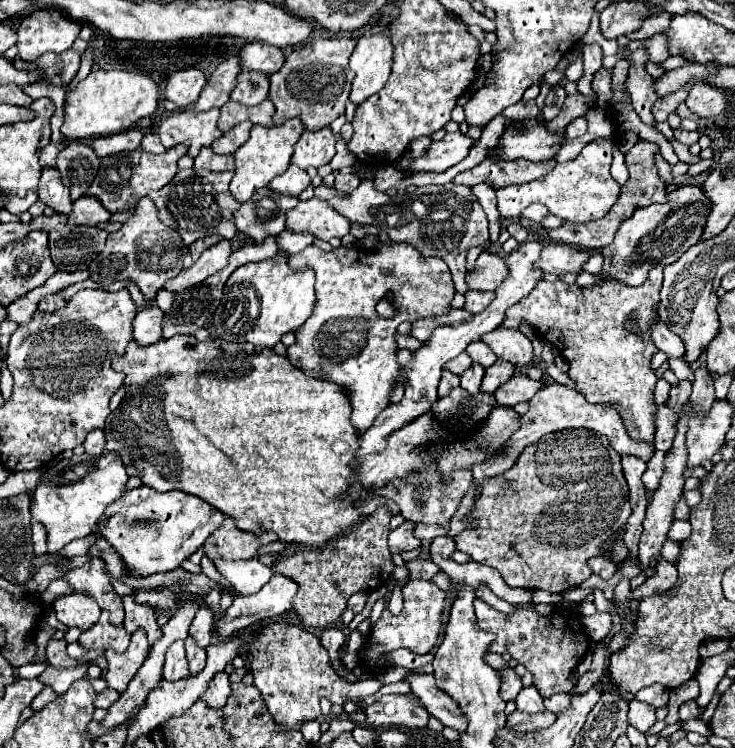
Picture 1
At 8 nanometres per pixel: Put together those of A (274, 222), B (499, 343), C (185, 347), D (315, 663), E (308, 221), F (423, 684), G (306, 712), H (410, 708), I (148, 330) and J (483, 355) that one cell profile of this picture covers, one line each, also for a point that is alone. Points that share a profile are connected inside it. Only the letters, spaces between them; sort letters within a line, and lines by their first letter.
A
B
C
D G
E
F
H
I
J

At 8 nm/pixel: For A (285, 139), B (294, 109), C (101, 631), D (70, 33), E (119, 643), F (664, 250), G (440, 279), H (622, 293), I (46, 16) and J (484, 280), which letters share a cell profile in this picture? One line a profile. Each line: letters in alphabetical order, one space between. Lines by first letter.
A
B
C E
D I
F
G
H
J

